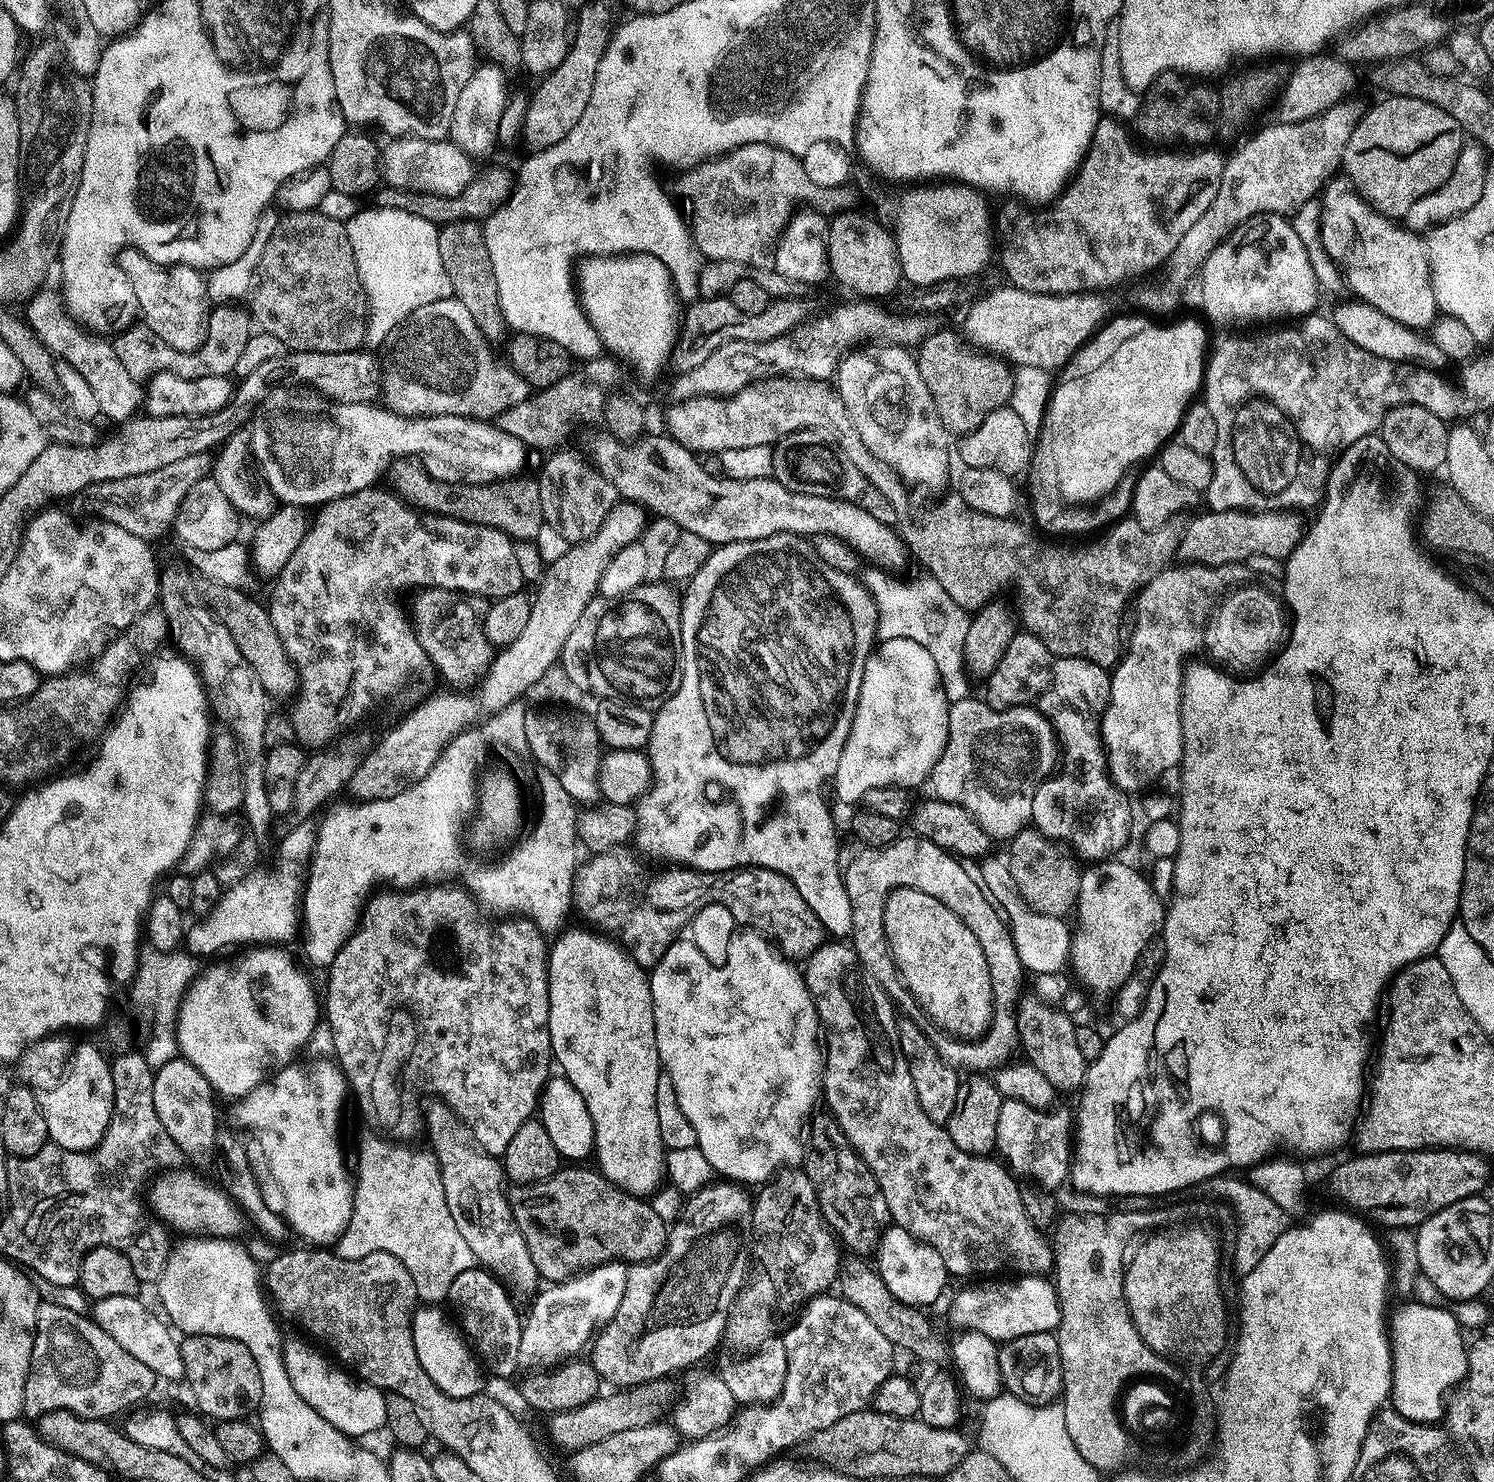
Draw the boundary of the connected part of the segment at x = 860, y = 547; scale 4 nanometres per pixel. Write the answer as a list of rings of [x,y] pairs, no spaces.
[[[588,430],[584,436],[584,448],[583,451],[586,453],[587,459],[590,461],[592,467],[596,468],[602,475],[610,481],[614,487],[616,487],[617,493],[625,501],[639,504],[643,506],[649,513],[655,514],[657,517],[674,522],[679,526],[681,532],[689,532],[690,534],[698,534],[698,538],[706,538],[706,542],[710,542],[713,546],[719,546],[721,544],[733,544],[734,542],[746,542],[747,540],[757,540],[758,538],[770,538],[771,536],[777,536],[783,532],[789,532],[795,536],[803,536],[805,538],[811,538],[818,534],[830,534],[834,538],[838,538],[846,544],[846,546],[855,549],[856,555],[860,557],[861,561],[867,562],[869,565],[881,568],[883,570],[894,570],[892,568],[904,568],[910,564],[910,553],[908,548],[904,544],[904,539],[901,538],[899,531],[891,523],[883,524],[878,517],[872,512],[866,512],[862,508],[858,508],[856,505],[851,504],[848,500],[836,500],[835,495],[831,496],[815,496],[814,494],[802,494],[801,492],[791,492],[786,486],[782,486],[774,478],[763,479],[763,480],[752,480],[752,481],[738,481],[727,479],[724,476],[715,476],[708,472],[707,467],[703,463],[700,464],[698,461],[697,453],[690,451],[686,446],[682,446],[678,441],[673,440],[671,436],[667,434],[661,434],[661,436],[648,436],[649,434],[641,435],[640,439],[631,444],[618,438],[614,438],[611,433],[607,430],[600,430],[600,432],[592,432],[596,430]]]

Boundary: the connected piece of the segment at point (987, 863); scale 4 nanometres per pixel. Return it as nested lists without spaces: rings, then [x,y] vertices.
[[[1004,850],[994,860],[992,856],[981,859],[979,877],[986,893],[992,902],[1001,910],[1014,938],[1015,950],[1019,961],[1022,962],[1027,973],[1054,974],[1067,965],[1071,955],[1071,925],[1060,916],[1038,914],[1034,909],[1026,906],[1017,883],[1009,873],[1009,858],[1011,853]]]

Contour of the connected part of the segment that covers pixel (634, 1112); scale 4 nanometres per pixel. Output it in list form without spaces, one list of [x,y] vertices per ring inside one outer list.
[[[570,928],[561,931],[546,952],[550,1002],[548,1029],[552,1058],[574,1090],[582,1094],[586,1110],[590,1112],[594,1124],[595,1167],[623,1192],[648,1198],[666,1180],[666,1149],[662,1134],[658,1134],[658,1110],[654,1110],[654,1097],[662,1069],[654,1034],[649,973],[639,968],[632,957],[611,939],[590,930],[582,932],[578,928]]]

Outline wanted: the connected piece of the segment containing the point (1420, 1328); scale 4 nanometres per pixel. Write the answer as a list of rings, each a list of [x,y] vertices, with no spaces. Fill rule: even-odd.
[[[1417,1302],[1404,1304],[1390,1316],[1392,1346],[1391,1407],[1415,1424],[1435,1425],[1445,1415],[1446,1397],[1468,1374],[1465,1333],[1452,1310]]]

